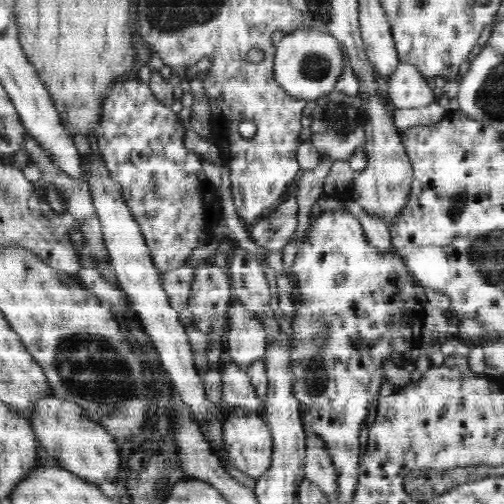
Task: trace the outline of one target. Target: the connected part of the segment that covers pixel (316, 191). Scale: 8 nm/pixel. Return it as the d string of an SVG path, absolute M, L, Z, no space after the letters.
M328 158L320 159L318 166L312 170L304 170L299 180L298 190L295 197L298 203L298 224L293 239L300 240L300 236L307 232L308 220L310 220L310 209L316 201L324 195L323 180L328 176L332 162Z

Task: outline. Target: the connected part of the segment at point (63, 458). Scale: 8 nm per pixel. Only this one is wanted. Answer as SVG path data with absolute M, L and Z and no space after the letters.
M50 395L37 403L34 416L28 419L37 435L42 453L52 459L55 466L60 466L95 485L96 482L114 480L118 476L120 456L114 438L102 426L94 424L76 404Z

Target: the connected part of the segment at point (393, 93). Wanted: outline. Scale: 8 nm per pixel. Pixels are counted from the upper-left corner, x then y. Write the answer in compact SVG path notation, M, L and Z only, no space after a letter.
M400 61L386 82L395 109L420 108L434 101L433 90L426 78L408 61Z

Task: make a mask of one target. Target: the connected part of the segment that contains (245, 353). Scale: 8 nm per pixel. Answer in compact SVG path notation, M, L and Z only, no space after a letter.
M234 300L228 312L228 324L228 354L234 364L246 369L250 362L264 359L266 332L256 315L252 316L240 302Z

